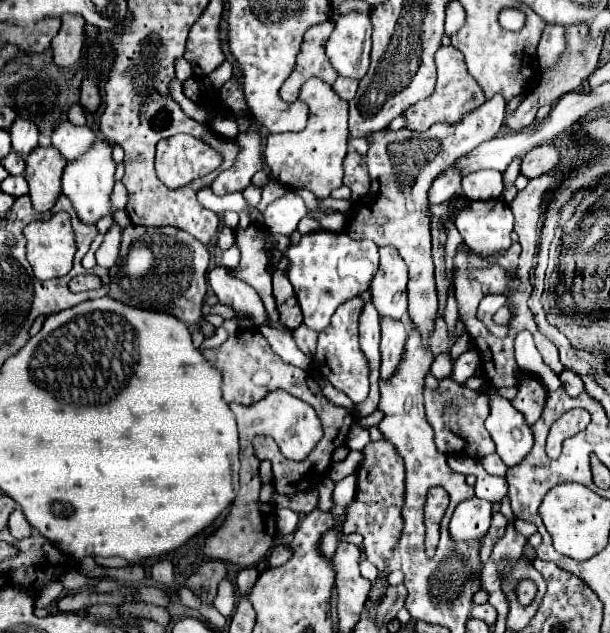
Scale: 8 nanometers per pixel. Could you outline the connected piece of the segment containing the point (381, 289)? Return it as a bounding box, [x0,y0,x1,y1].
[372,247,408,319]

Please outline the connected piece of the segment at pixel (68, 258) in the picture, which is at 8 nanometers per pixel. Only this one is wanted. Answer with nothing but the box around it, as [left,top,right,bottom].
[26,213,76,279]

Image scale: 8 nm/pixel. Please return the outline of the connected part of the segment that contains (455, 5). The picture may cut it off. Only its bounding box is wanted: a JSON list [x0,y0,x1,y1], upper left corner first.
[446,1,466,37]

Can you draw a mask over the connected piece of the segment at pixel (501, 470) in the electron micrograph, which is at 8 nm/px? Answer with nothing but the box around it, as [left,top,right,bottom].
[481,453,508,477]

